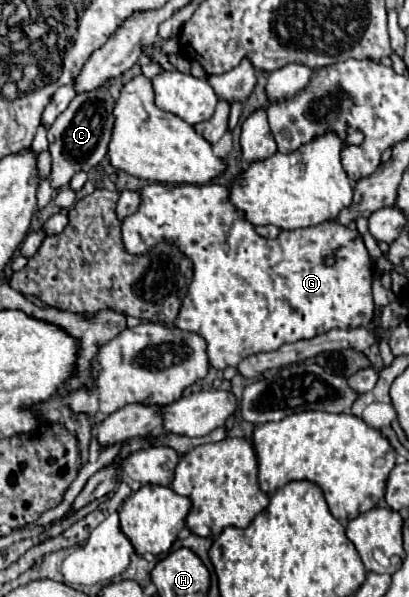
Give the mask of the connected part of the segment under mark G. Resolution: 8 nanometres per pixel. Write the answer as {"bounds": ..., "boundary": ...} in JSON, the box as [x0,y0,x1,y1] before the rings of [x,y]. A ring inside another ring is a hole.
{"bounds":[123,183,375,371],"boundary":[[[149,183],[145,187],[141,187],[139,191],[141,197],[141,205],[137,209],[137,213],[133,213],[131,217],[127,217],[123,221],[123,243],[125,243],[125,251],[129,255],[147,255],[151,249],[155,249],[159,243],[171,243],[175,245],[185,257],[189,257],[193,261],[193,281],[189,285],[189,291],[181,303],[179,315],[175,319],[175,325],[183,331],[191,331],[201,335],[207,341],[207,355],[209,355],[209,363],[223,371],[227,367],[237,367],[241,363],[241,359],[261,353],[261,351],[275,351],[285,343],[295,343],[301,339],[311,339],[319,333],[327,333],[329,329],[353,329],[353,327],[361,327],[361,325],[369,325],[373,319],[373,311],[375,311],[375,303],[373,303],[373,295],[371,295],[371,277],[373,277],[373,267],[369,261],[369,253],[363,245],[363,239],[357,231],[351,231],[349,227],[343,227],[339,223],[333,221],[325,221],[321,225],[315,227],[305,227],[305,229],[293,229],[293,231],[281,231],[279,237],[275,239],[265,239],[261,235],[255,233],[255,227],[243,219],[241,211],[237,211],[231,203],[229,203],[229,189],[217,183],[207,183],[207,185],[165,185],[165,183]],[[325,255],[333,255],[335,257],[335,265],[333,267],[325,267],[323,265],[323,257]]]}

